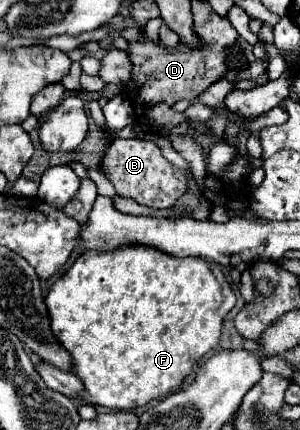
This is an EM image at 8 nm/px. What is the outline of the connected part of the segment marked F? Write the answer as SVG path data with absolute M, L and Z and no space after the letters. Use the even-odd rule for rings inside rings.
M119 247L107 253L83 253L73 267L53 283L45 305L55 339L71 353L73 373L81 379L83 403L115 411L133 411L179 389L197 359L217 347L221 323L235 305L235 293L221 267L199 257L177 259L153 247Z

